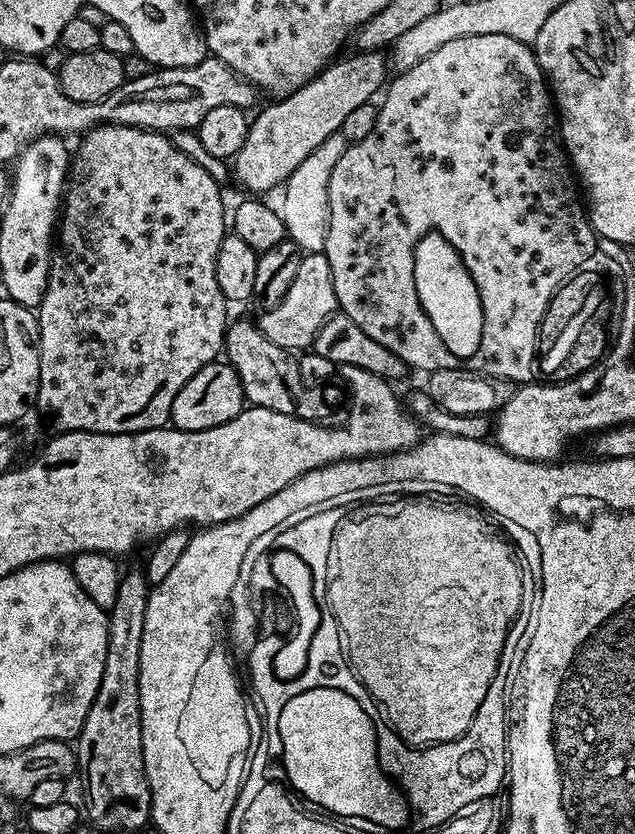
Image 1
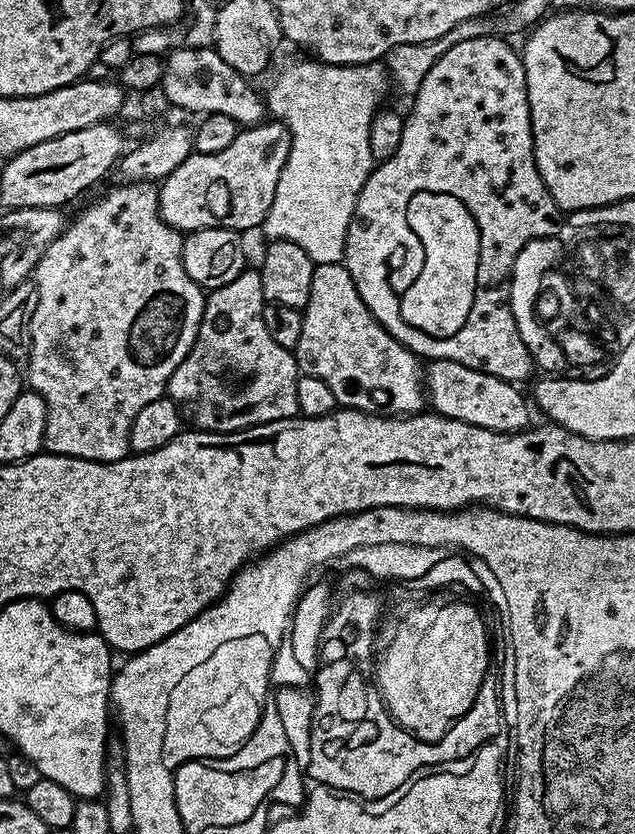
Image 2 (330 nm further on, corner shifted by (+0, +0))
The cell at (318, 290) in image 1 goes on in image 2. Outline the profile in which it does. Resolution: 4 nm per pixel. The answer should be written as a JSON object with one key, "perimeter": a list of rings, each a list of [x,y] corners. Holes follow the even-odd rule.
{"perimeter":[[[343,263],[316,265],[314,278],[310,282],[310,298],[302,311],[304,314],[302,318],[302,338],[298,338],[298,346],[294,350],[297,369],[299,369],[303,375],[322,378],[322,382],[326,382],[326,386],[330,386],[330,390],[334,393],[334,398],[340,408],[353,408],[359,412],[374,412],[378,416],[411,416],[425,411],[426,389],[424,387],[424,373],[422,371],[421,357],[417,356],[415,352],[411,352],[405,344],[398,343],[397,340],[377,322],[374,318],[374,314],[370,314],[366,302],[362,302],[362,298],[358,294],[358,286],[354,286],[354,278],[350,278],[350,270],[346,270]]]}

